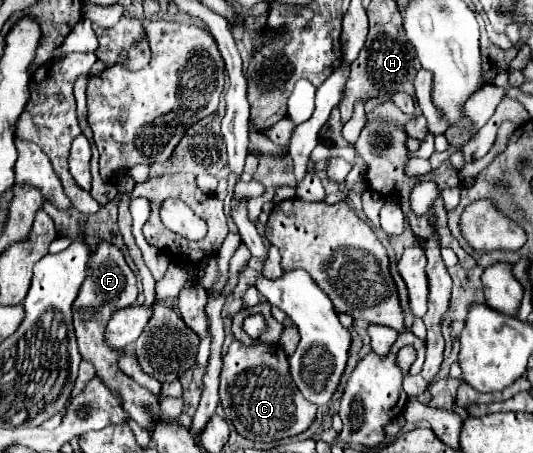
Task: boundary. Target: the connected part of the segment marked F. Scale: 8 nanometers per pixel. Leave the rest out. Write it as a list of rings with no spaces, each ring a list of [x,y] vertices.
[[[102,242],[88,260],[88,276],[78,292],[78,298],[74,300],[74,330],[76,330],[76,340],[78,340],[78,350],[82,354],[82,360],[90,362],[96,370],[96,378],[100,378],[108,390],[112,390],[120,402],[124,412],[134,418],[144,430],[150,430],[150,416],[144,410],[144,406],[148,406],[152,412],[160,414],[158,410],[158,402],[154,400],[154,396],[142,388],[140,384],[136,384],[130,376],[126,376],[120,368],[118,368],[118,360],[126,350],[114,350],[106,344],[104,332],[106,332],[106,324],[110,320],[110,316],[126,306],[132,306],[136,302],[138,296],[138,284],[136,284],[136,276],[134,272],[128,268],[122,252],[108,242]]]

